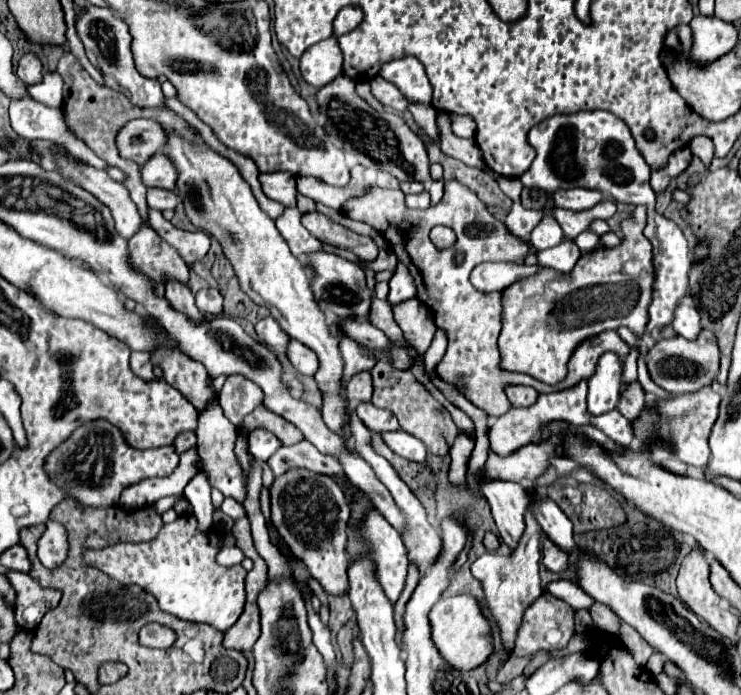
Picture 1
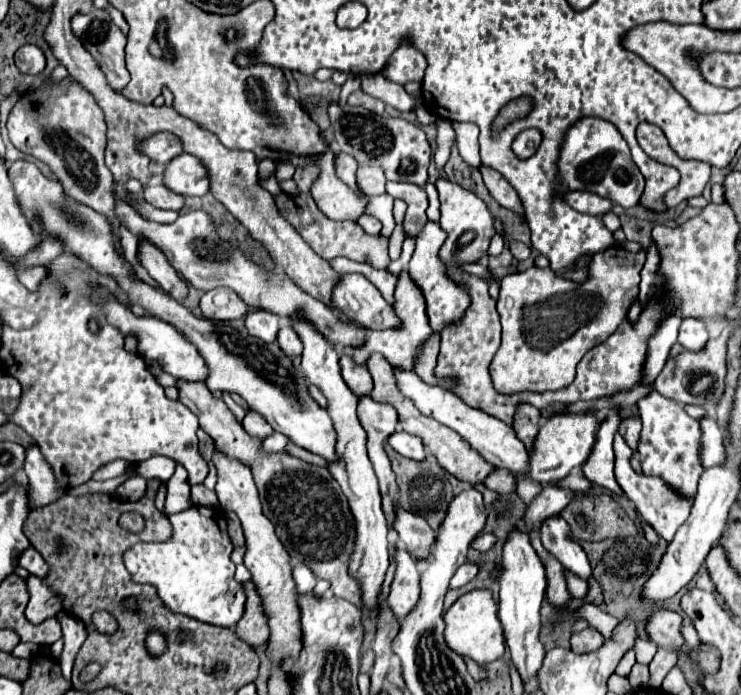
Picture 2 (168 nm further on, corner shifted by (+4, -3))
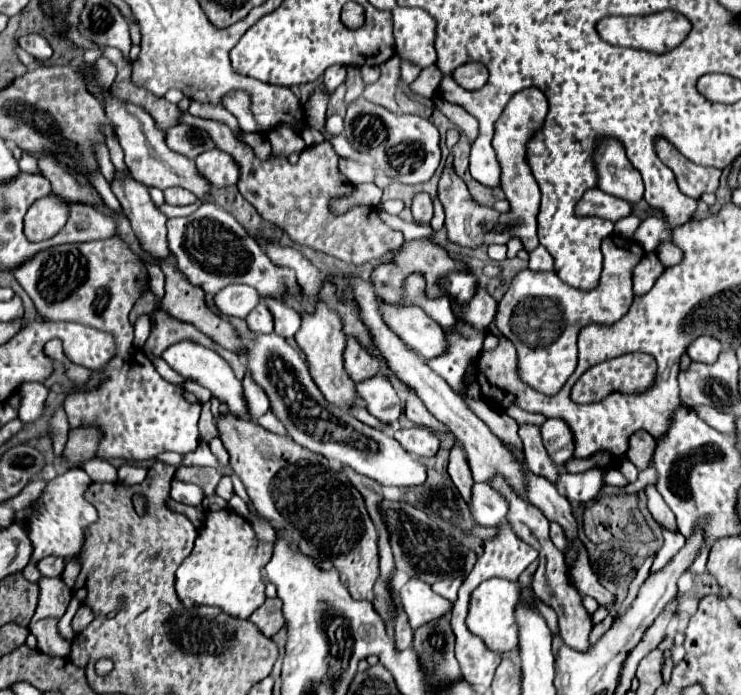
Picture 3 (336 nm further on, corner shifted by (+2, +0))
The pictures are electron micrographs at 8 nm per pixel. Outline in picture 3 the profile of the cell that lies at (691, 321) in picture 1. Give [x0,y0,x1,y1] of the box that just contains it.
[687,335,723,363]

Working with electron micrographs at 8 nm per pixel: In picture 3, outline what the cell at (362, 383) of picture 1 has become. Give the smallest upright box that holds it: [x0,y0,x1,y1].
[343,337,379,383]

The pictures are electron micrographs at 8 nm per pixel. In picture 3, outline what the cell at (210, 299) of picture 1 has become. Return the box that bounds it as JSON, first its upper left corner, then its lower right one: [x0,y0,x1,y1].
[213,285,259,319]

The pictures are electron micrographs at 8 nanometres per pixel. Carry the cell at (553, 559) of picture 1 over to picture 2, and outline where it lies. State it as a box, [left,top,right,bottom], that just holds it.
[565,572,587,600]

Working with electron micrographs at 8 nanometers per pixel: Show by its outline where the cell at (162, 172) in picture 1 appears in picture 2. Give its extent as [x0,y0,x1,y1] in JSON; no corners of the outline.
[163,154,211,196]

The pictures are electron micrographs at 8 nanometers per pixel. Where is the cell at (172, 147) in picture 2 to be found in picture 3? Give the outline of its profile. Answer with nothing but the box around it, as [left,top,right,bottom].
[165,123,215,159]

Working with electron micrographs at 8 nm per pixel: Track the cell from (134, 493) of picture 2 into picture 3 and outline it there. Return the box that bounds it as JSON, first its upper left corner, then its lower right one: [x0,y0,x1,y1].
[118,462,147,485]

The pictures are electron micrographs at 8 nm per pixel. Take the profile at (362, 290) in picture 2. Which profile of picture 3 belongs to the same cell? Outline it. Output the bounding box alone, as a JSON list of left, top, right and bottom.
[377,297,443,359]

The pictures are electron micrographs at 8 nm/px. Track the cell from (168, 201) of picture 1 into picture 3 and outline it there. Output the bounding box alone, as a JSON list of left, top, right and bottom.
[163,187,197,205]

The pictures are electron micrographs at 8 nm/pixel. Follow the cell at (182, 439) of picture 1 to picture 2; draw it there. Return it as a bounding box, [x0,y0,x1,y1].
[165,464,189,514]

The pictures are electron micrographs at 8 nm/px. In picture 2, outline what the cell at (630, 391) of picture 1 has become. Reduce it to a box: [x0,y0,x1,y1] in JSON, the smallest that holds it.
[619,418,641,452]

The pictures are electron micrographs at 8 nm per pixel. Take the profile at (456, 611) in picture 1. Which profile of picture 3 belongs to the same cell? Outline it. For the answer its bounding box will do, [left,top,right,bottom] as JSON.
[465,579,519,653]

